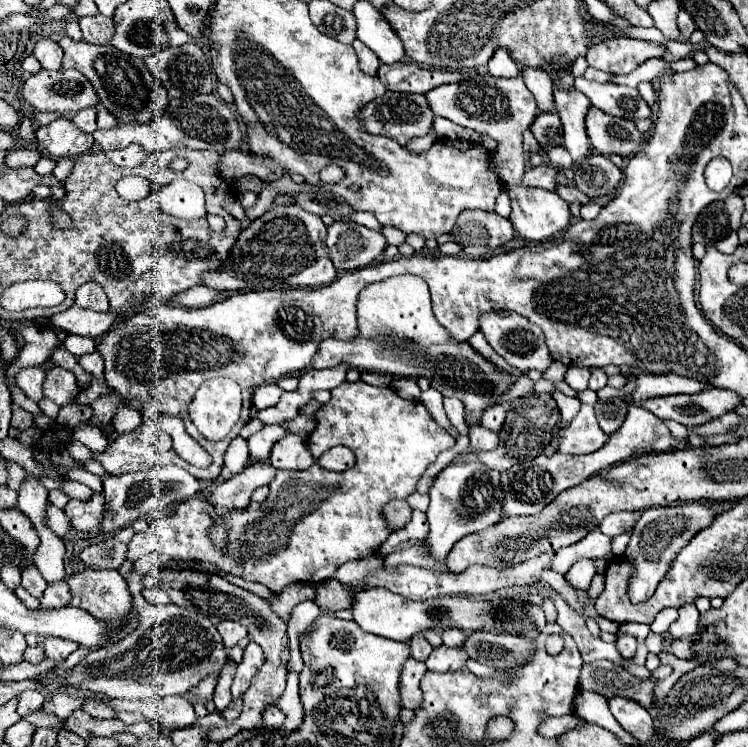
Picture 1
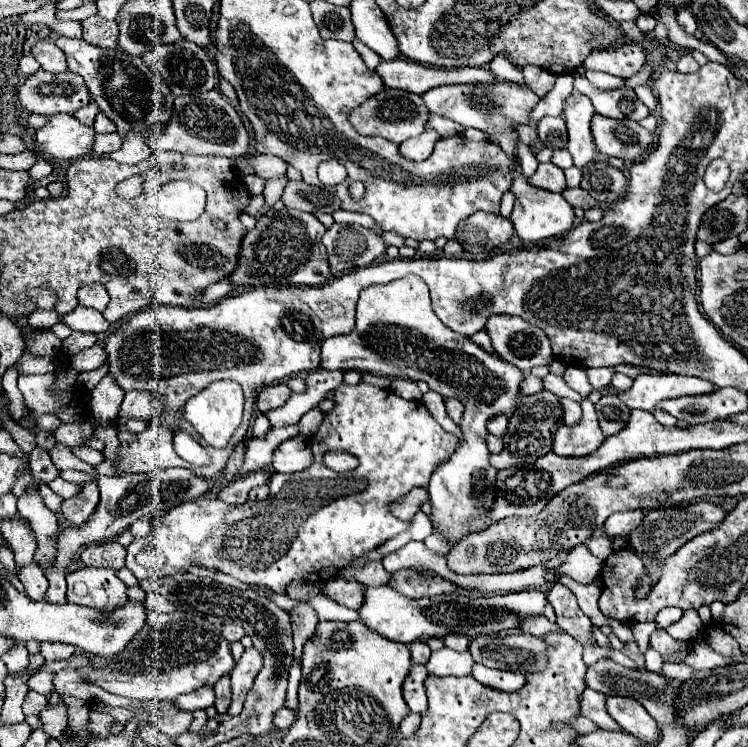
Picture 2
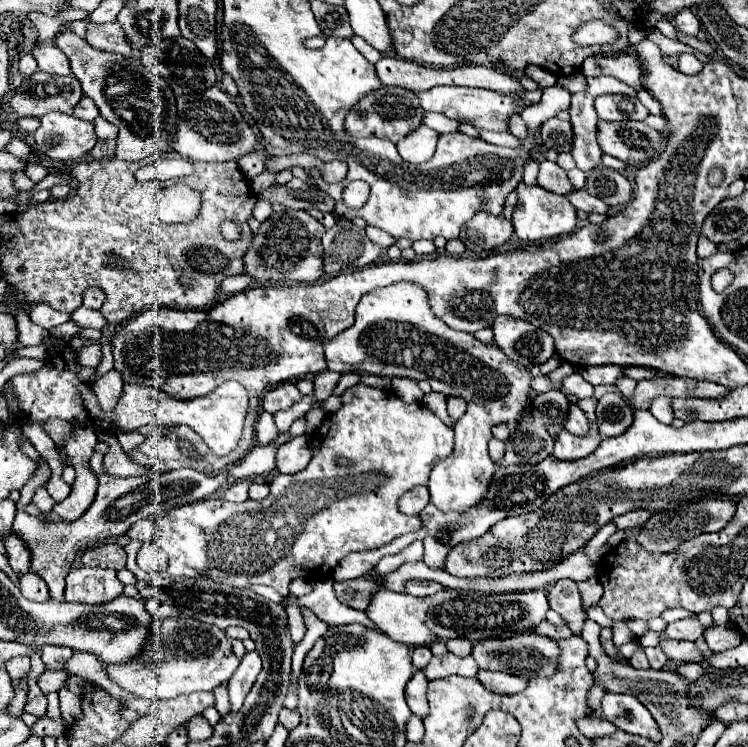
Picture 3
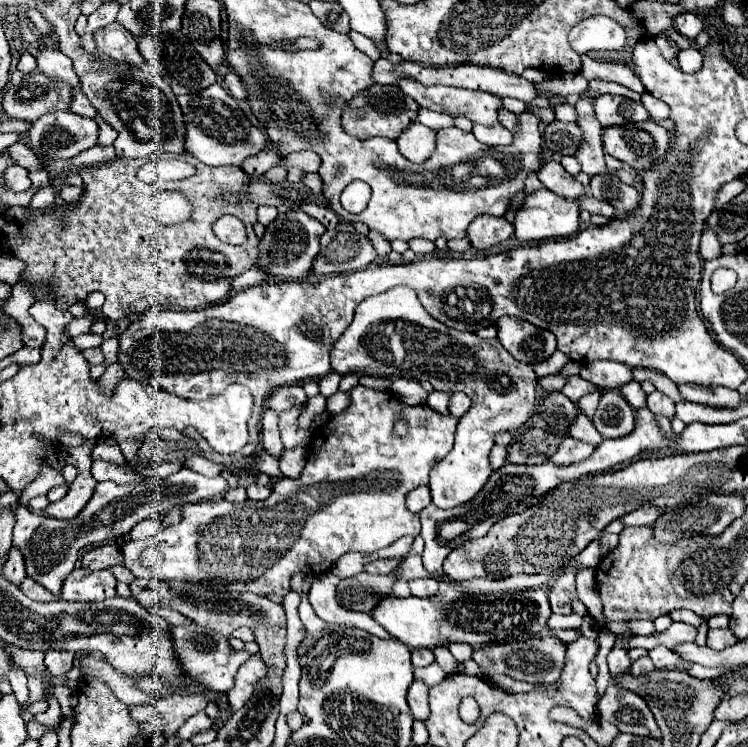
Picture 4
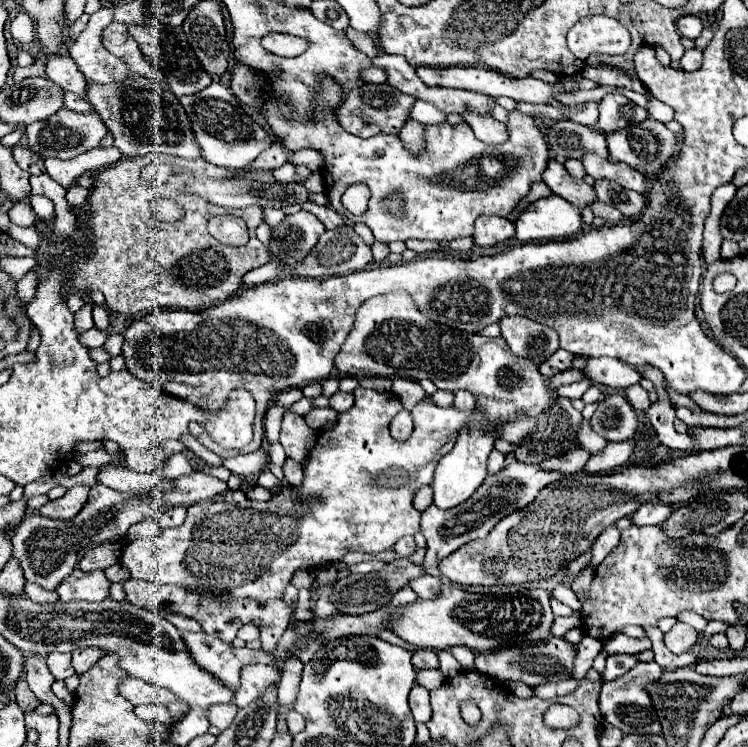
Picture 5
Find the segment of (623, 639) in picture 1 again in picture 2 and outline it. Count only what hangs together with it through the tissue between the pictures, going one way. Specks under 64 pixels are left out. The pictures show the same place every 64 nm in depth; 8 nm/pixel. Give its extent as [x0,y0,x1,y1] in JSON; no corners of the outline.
[622,642,644,668]

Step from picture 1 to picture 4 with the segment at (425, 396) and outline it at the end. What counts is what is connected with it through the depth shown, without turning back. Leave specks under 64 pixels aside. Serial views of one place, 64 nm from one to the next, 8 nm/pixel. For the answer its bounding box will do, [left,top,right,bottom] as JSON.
[426,392,450,414]

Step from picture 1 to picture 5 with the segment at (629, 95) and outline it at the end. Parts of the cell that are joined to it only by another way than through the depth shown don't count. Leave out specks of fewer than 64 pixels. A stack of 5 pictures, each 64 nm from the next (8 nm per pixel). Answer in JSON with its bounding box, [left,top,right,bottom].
[598,94,648,132]

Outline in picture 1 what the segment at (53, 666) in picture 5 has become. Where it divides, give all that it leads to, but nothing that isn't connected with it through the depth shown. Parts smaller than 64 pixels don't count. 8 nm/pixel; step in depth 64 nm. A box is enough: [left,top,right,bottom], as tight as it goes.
[44,636,78,662]

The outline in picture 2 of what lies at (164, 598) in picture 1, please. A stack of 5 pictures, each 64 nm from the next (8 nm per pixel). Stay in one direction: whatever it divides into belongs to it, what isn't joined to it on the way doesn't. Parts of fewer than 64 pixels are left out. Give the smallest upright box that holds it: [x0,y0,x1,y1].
[144,592,174,612]

